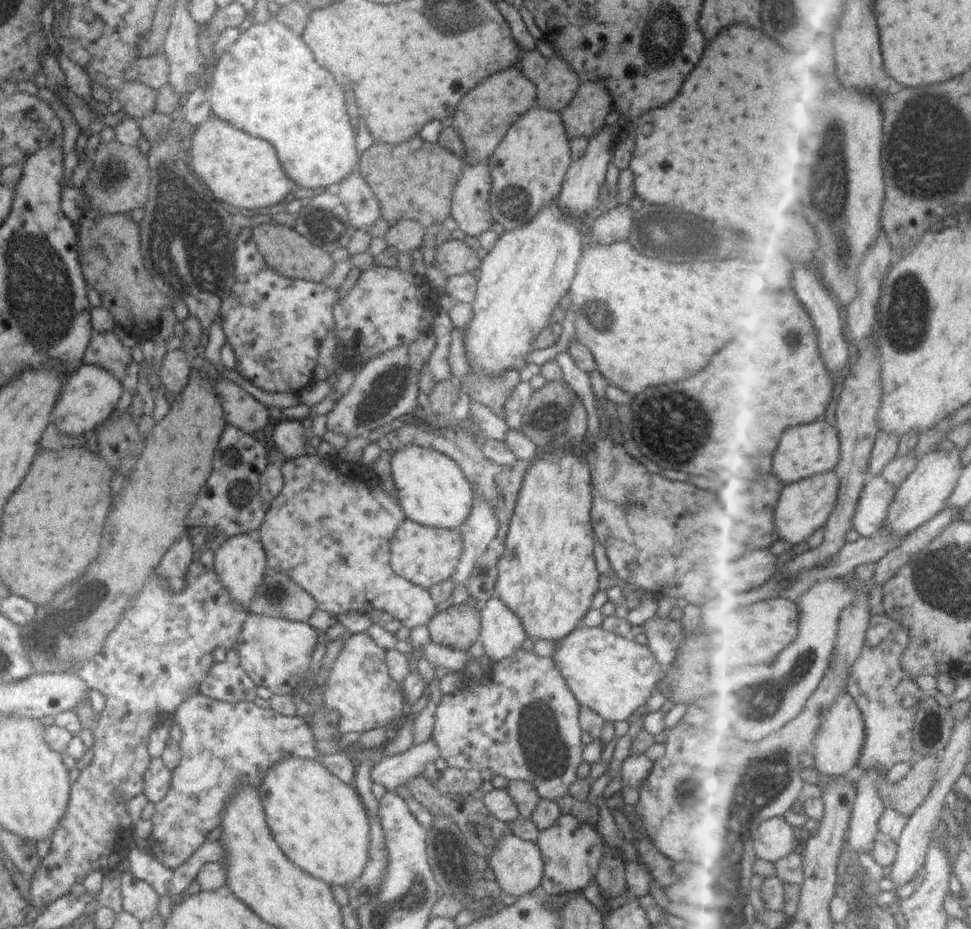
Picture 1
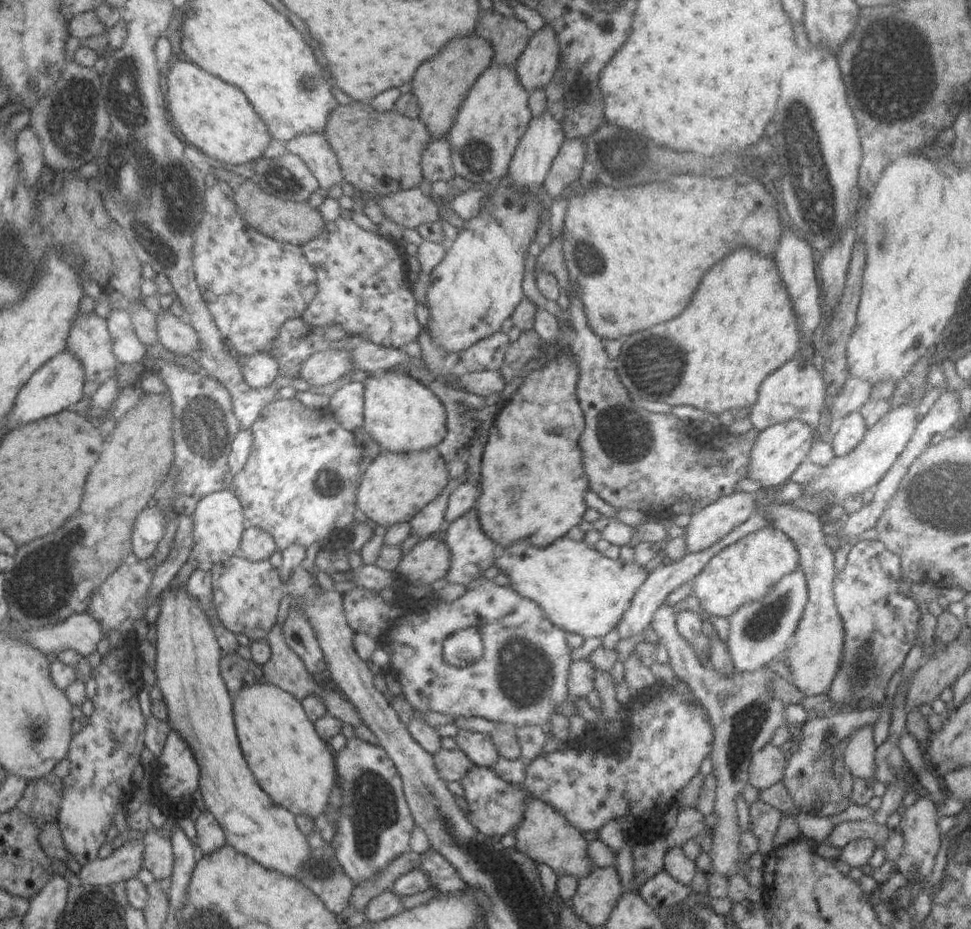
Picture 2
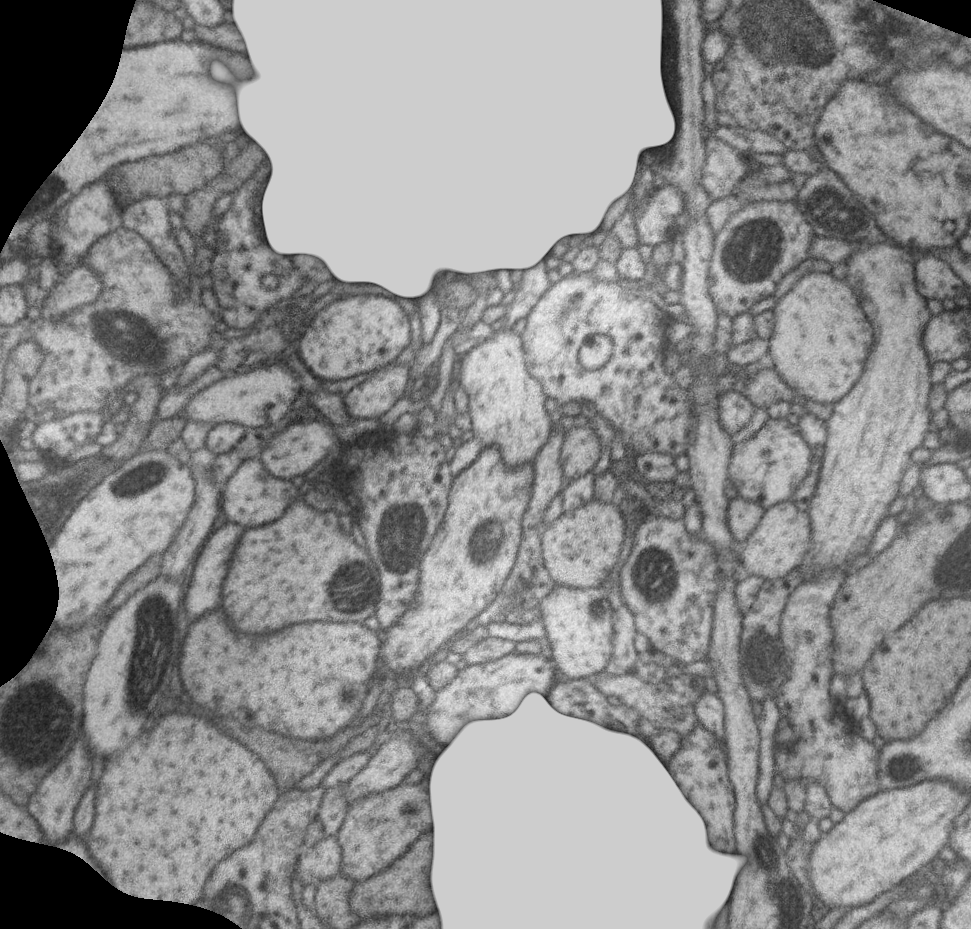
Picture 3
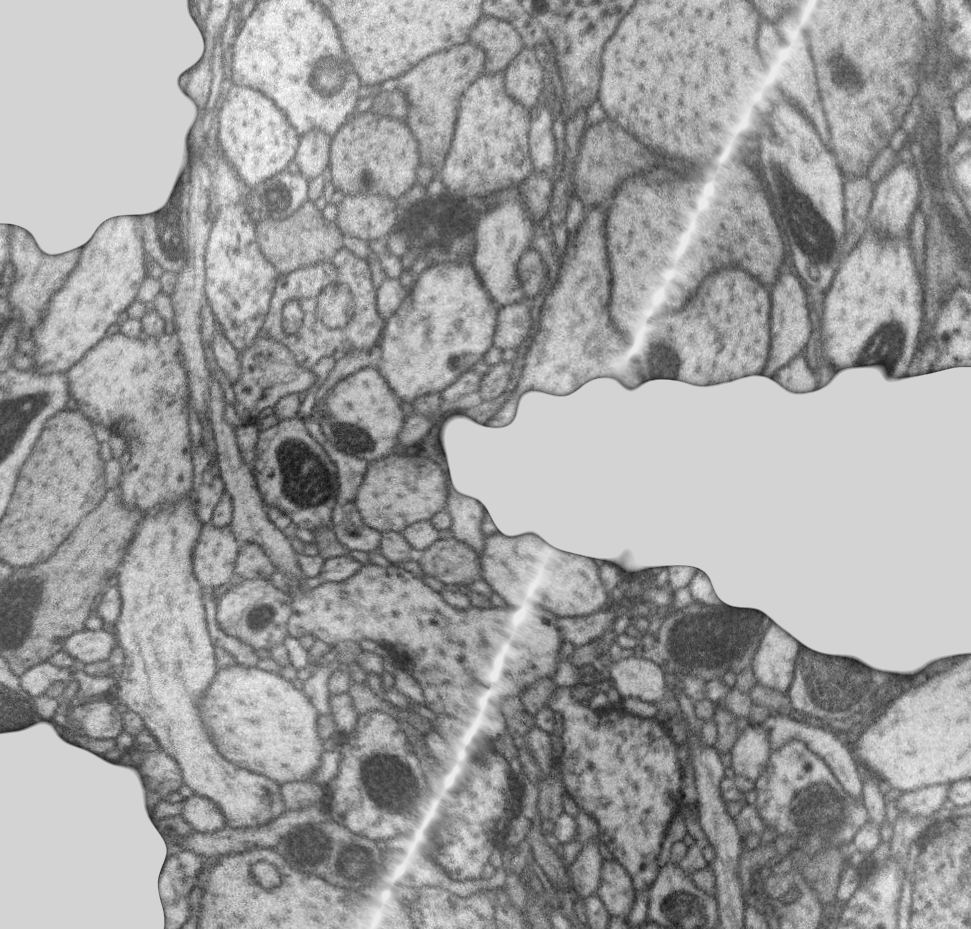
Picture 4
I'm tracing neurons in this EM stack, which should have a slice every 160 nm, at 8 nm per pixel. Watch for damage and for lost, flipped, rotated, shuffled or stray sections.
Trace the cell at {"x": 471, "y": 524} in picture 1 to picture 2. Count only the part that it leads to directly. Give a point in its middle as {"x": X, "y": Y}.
{"x": 425, "y": 525}

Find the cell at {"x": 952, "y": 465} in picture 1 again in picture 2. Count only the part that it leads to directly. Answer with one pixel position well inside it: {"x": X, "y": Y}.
{"x": 851, "y": 475}

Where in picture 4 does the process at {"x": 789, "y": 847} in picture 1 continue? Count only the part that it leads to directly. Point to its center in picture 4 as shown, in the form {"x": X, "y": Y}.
{"x": 751, "y": 752}

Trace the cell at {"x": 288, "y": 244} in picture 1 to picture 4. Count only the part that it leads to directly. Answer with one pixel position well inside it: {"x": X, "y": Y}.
{"x": 306, "y": 238}

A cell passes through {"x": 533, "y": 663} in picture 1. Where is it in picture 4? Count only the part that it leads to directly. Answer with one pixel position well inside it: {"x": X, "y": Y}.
{"x": 467, "y": 662}

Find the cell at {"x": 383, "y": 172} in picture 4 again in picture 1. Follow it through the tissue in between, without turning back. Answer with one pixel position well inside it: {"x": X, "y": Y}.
{"x": 416, "y": 181}

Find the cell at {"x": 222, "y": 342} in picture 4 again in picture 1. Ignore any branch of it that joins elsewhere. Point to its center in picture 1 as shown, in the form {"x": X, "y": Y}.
{"x": 288, "y": 435}

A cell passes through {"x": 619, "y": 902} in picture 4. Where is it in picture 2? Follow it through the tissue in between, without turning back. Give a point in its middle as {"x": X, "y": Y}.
{"x": 637, "y": 928}

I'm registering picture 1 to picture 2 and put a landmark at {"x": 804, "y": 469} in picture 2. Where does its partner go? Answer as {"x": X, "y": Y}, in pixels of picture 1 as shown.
{"x": 817, "y": 540}

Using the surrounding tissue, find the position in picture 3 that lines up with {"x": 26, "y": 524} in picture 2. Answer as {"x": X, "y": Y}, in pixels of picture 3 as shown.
{"x": 970, "y": 615}

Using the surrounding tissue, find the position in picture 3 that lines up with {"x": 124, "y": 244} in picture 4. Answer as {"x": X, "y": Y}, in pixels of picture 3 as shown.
{"x": 811, "y": 885}

